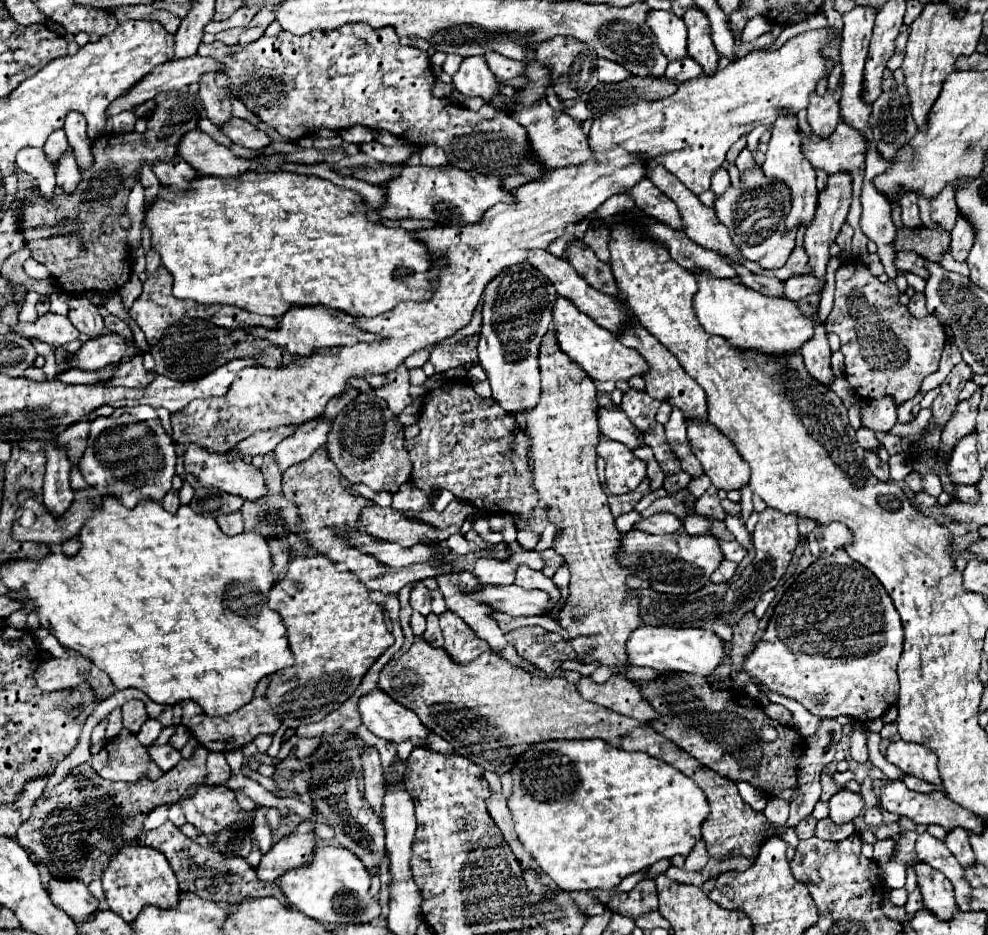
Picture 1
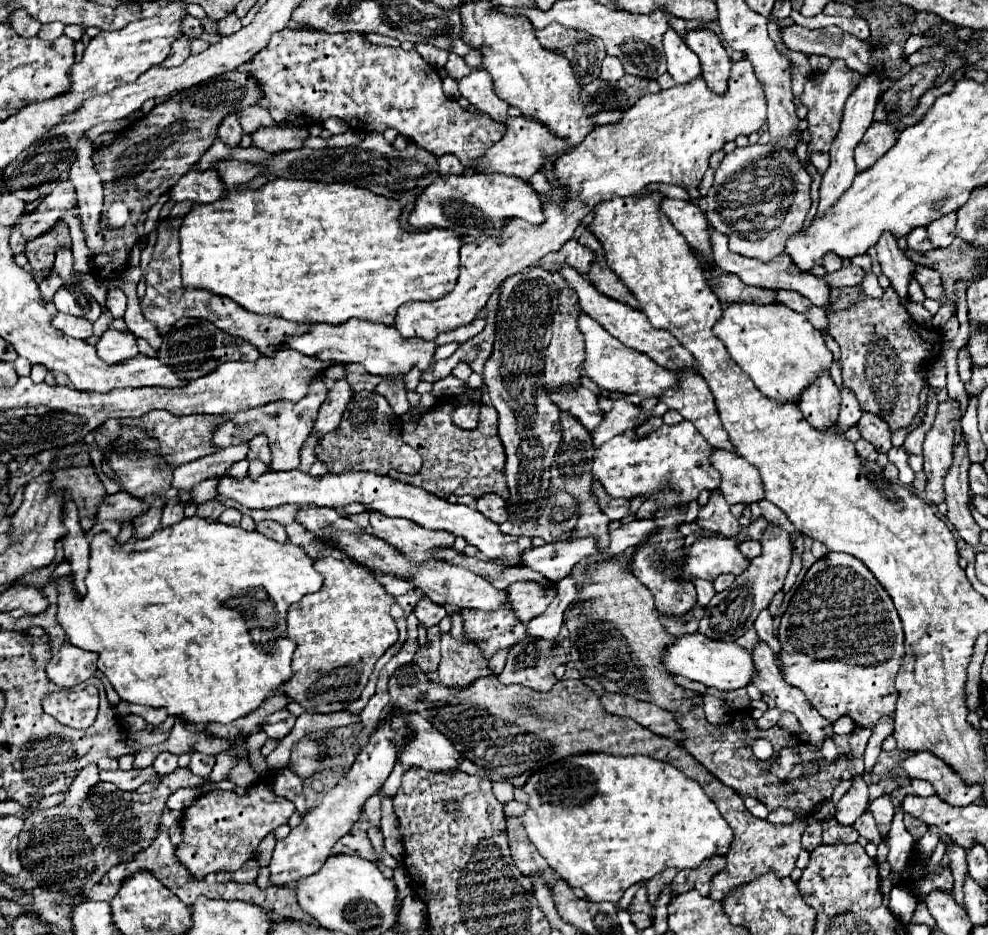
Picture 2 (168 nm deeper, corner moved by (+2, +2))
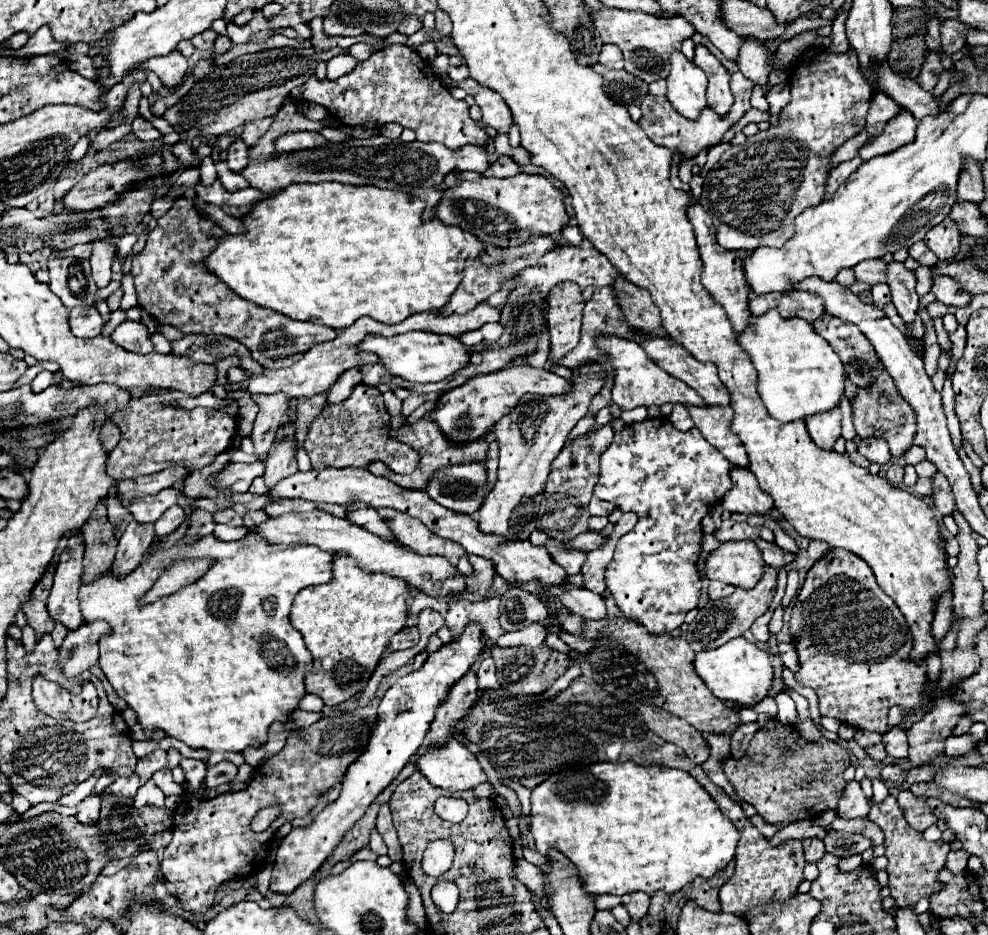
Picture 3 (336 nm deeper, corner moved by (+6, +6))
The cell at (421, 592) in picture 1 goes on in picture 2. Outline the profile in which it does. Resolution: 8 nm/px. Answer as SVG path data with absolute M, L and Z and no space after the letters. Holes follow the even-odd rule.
M423 594L421 600L419 600L417 606L415 606L415 616L419 618L419 622L421 622L423 626L433 626L433 624L439 624L439 620L447 616L447 610L445 610L445 606L431 602L431 600Z

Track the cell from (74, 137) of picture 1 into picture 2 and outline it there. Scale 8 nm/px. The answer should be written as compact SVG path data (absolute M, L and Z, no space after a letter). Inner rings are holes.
M81 136L75 148L77 158L69 168L69 182L75 186L85 242L93 254L101 254L103 238L99 220L103 212L103 188L101 178L93 164L93 152L95 152L93 142L87 136Z

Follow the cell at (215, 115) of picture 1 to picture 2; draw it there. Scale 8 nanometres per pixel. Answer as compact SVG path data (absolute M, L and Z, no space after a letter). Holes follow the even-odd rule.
M229 114L221 120L219 128L217 128L217 136L227 144L227 146L237 146L241 136L243 136L243 130L239 126L239 120L237 120L237 114Z

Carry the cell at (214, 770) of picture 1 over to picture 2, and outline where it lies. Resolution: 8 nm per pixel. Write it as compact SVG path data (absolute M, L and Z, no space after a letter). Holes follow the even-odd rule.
M195 752L191 756L191 764L189 764L189 770L197 776L207 776L209 774L209 766L215 764L215 758L213 756L207 756L207 754L201 754L201 752Z

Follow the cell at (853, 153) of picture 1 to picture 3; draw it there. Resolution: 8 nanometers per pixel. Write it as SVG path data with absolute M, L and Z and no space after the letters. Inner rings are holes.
M901 112L899 116L891 118L877 140L871 140L871 144L863 146L859 150L859 156L863 160L871 160L873 156L879 154L889 154L909 142L915 140L915 130L917 130L917 120L913 118L911 112Z

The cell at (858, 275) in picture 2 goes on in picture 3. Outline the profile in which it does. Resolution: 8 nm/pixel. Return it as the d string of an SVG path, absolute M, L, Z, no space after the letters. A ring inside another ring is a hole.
M863 260L863 264L857 264L853 268L859 282L879 284L887 282L887 264L883 260Z

